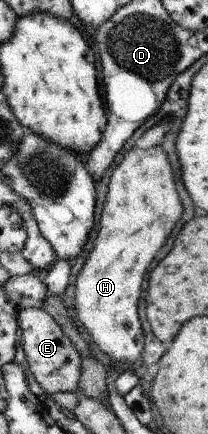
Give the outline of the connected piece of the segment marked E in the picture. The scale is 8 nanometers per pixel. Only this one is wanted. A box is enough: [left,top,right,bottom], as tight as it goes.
[19,308,82,395]

